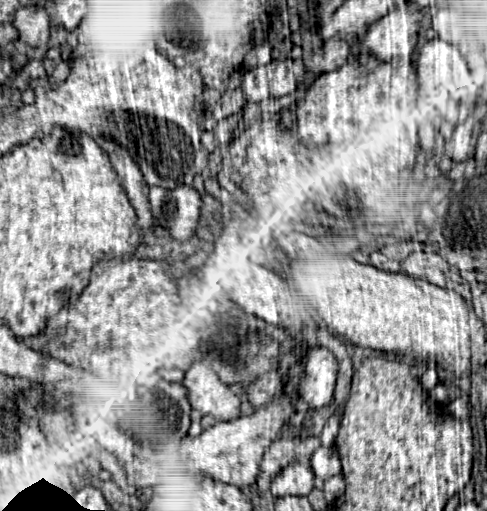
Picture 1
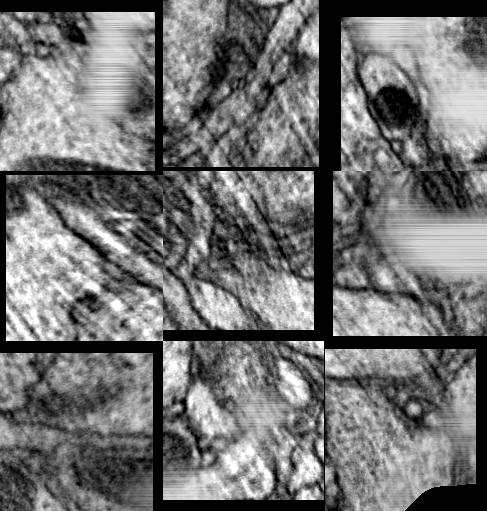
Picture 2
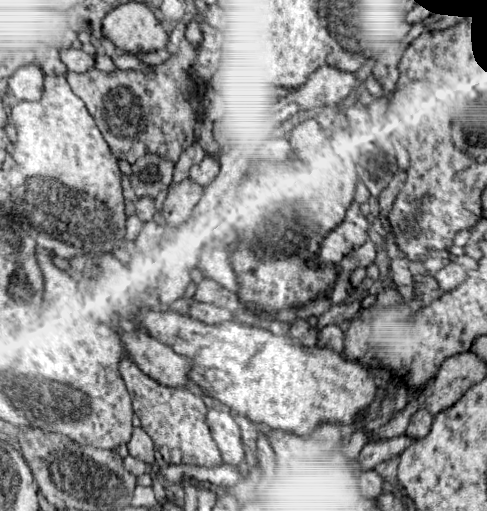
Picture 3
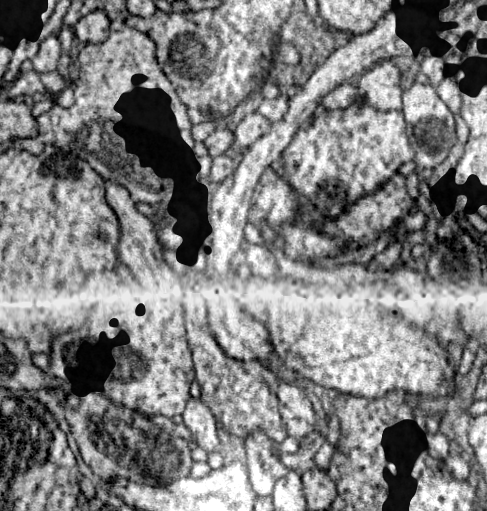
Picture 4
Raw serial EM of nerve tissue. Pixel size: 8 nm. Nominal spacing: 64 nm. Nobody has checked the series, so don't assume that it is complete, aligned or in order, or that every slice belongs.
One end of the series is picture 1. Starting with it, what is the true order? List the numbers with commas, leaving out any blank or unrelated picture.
1, 2, 4, 3

